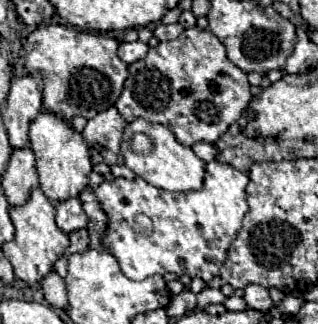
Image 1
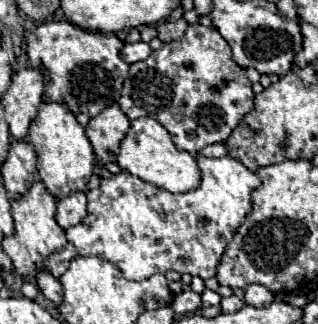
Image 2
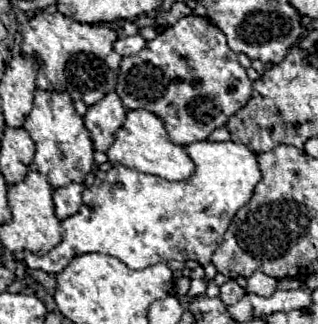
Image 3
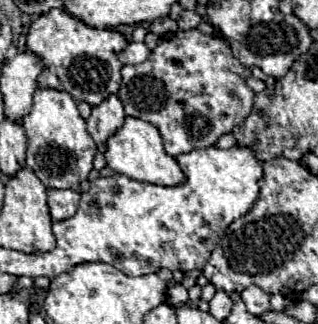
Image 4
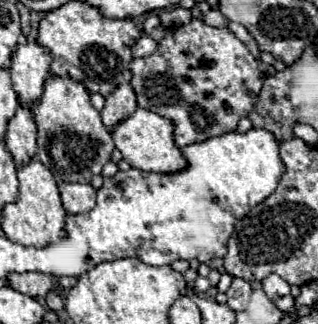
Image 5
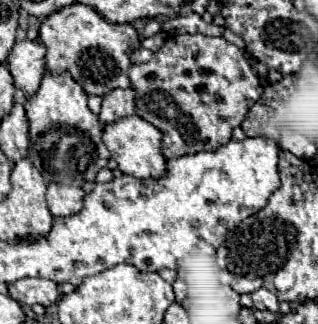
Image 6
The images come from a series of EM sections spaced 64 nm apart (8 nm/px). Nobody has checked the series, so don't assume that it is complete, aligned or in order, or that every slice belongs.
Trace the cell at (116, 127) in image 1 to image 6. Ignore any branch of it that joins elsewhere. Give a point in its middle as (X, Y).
(121, 103)

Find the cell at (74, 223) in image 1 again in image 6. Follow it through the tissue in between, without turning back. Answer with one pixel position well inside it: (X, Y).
(62, 200)

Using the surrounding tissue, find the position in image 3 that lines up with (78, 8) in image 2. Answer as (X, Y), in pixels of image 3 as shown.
(68, 2)

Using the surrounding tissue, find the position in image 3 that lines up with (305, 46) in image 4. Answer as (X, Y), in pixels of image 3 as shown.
(302, 30)

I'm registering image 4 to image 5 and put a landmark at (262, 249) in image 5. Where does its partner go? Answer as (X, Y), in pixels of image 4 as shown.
(245, 261)

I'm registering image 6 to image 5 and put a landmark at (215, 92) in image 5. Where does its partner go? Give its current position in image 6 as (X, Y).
(210, 103)

